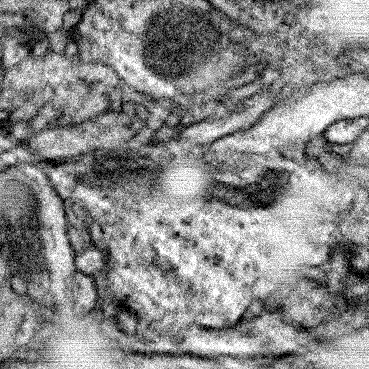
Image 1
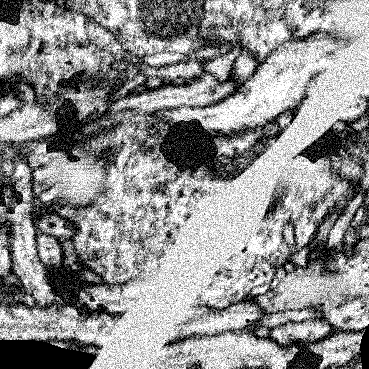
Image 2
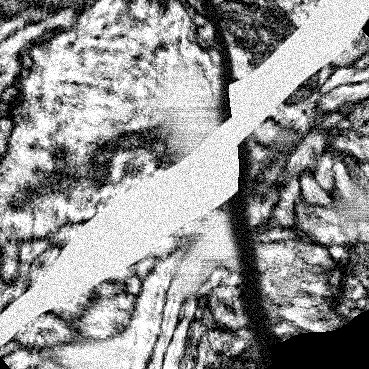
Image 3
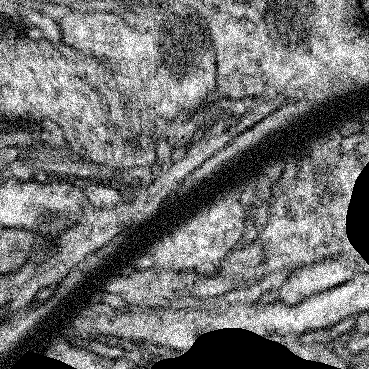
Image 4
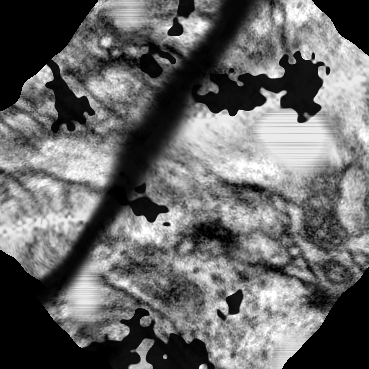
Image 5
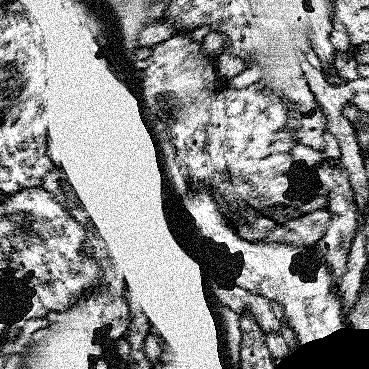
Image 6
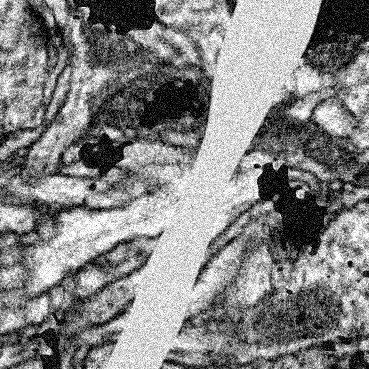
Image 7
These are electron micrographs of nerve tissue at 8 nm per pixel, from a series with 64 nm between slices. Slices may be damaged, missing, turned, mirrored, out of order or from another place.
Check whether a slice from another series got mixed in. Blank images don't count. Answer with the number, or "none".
none

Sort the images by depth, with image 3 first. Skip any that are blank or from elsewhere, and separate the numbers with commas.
3, 1, 2, 4, 6, 5, 7

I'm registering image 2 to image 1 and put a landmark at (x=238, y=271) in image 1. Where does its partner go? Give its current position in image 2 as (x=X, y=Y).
(x=246, y=270)

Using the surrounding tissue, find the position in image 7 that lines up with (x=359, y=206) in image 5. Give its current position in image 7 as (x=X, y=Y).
(x=341, y=117)

